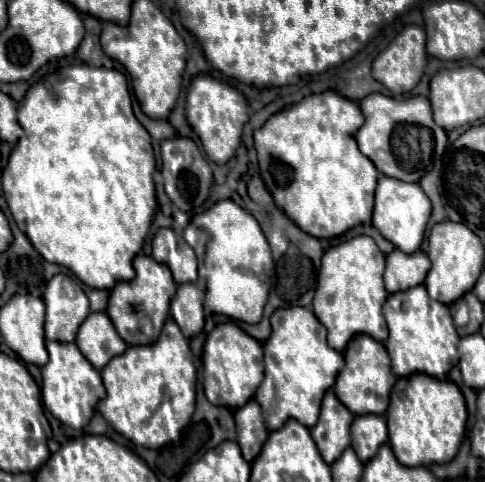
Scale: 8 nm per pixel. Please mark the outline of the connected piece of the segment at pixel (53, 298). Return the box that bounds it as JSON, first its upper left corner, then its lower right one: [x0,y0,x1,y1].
[43,274,89,342]

